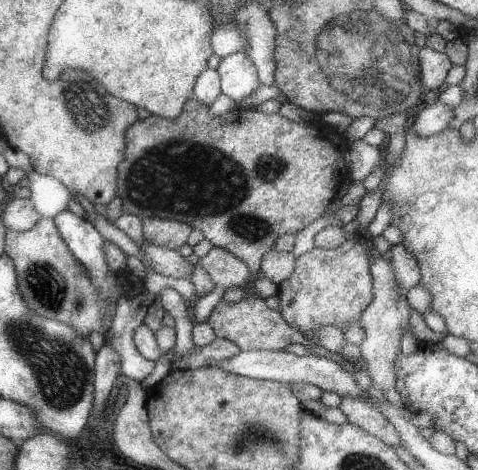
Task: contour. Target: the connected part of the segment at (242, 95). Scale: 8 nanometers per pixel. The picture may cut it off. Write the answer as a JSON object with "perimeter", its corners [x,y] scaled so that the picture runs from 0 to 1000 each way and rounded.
{"perimeter":[[[508,111],[467,123],[452,151],[460,162],[464,198],[481,206],[494,223],[521,209],[548,179],[531,130]]]}

